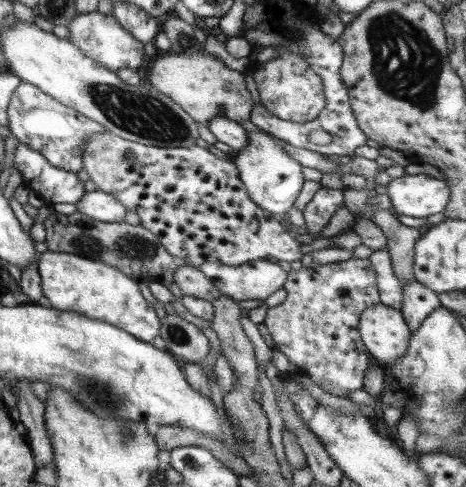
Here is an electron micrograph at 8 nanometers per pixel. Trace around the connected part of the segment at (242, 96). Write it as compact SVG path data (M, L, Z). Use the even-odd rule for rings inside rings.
M201 53L199 56L170 54L155 60L149 82L159 93L179 104L193 120L209 126L210 120L224 116L233 122L250 120L254 102L247 90L245 73L227 68L216 57Z

